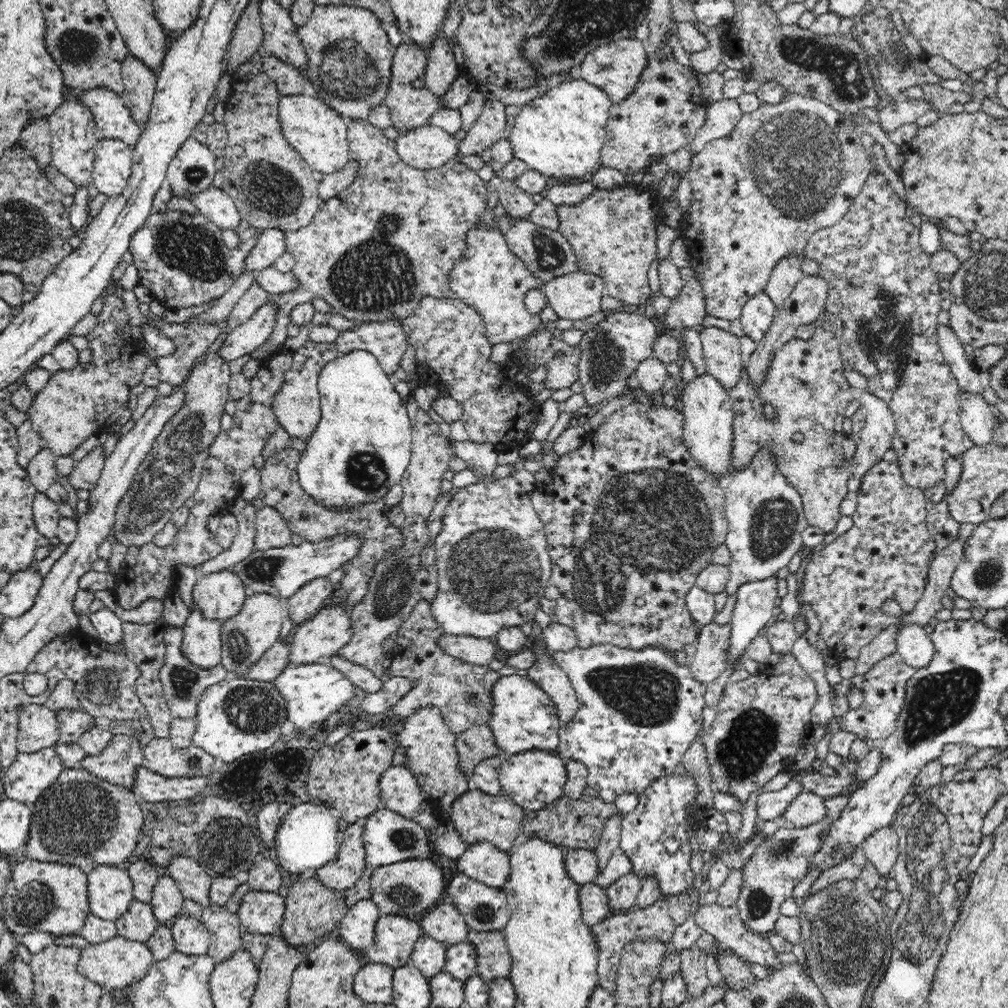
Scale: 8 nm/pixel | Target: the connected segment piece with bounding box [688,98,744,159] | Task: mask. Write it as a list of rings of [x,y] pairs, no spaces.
[[[723,98],[709,104],[705,123],[698,130],[694,141],[688,146],[692,159],[696,158],[712,140],[730,136],[743,114],[737,99]]]

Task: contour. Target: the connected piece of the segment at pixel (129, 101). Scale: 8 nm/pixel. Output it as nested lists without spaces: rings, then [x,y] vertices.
[[[130,54],[122,62],[121,75],[125,86],[121,96],[134,121],[144,128],[157,89],[157,75]]]

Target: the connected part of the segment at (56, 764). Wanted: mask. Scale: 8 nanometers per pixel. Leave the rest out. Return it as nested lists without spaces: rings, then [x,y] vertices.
[[[54,747],[35,753],[18,753],[16,762],[4,774],[8,799],[34,804],[66,769]]]

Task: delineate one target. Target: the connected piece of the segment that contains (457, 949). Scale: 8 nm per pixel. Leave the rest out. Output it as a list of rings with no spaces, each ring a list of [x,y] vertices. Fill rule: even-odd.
[[[470,941],[454,943],[446,949],[444,970],[465,982],[470,976],[477,974],[477,958],[478,953]]]

